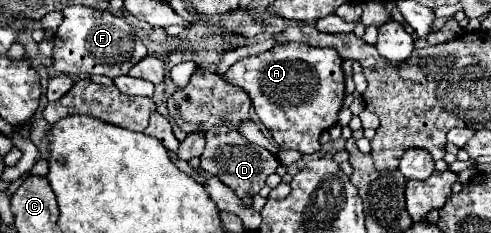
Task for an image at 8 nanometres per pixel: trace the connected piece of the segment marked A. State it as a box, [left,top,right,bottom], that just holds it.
[224,42,344,152]

